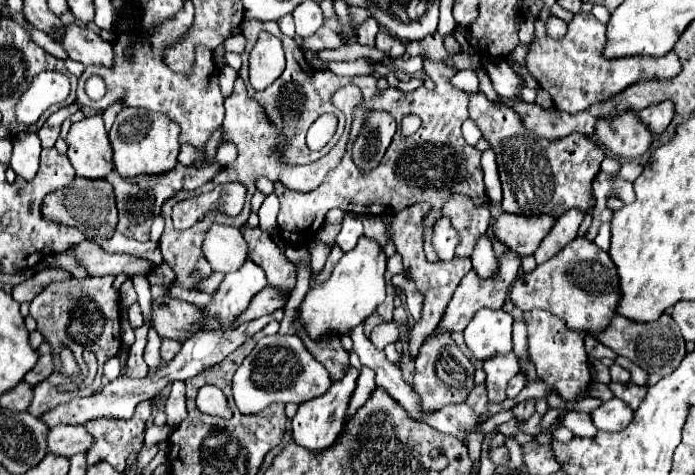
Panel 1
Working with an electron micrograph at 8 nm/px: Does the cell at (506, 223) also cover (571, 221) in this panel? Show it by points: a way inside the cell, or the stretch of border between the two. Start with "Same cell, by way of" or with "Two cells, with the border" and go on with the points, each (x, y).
Two cells, with the border (533, 255), (537, 251), (539, 244), (543, 241), (543, 238), (555, 226), (557, 217)

